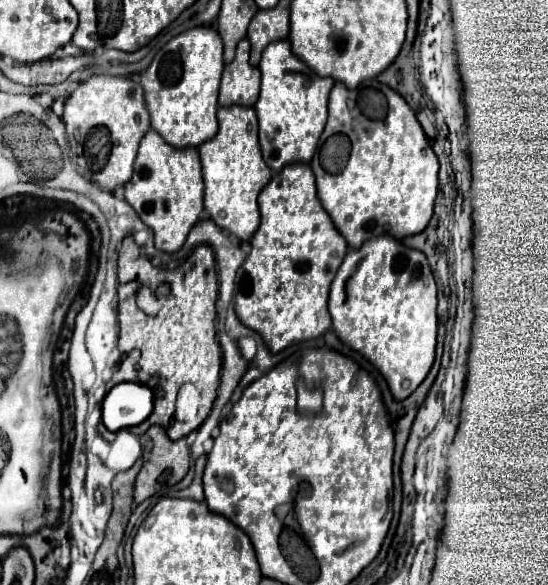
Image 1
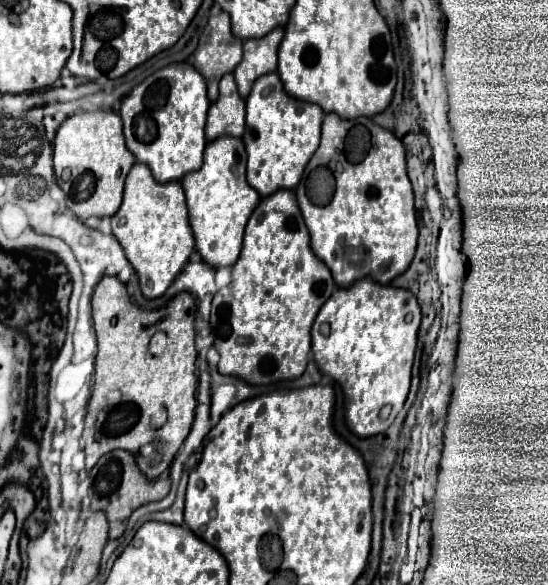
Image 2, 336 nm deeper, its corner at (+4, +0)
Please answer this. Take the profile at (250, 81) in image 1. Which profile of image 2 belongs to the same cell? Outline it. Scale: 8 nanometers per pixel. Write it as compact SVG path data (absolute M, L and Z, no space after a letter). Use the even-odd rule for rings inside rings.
M226 73L220 81L220 97L208 109L206 139L212 141L220 135L242 137L246 127L246 103L238 95L238 87L232 73Z

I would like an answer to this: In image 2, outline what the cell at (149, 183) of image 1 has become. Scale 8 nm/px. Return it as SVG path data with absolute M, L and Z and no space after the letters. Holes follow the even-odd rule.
M134 163L126 177L124 201L112 217L112 233L126 251L128 261L140 277L142 293L150 299L164 295L178 271L194 251L194 235L188 223L184 189L178 181L158 183L144 163Z

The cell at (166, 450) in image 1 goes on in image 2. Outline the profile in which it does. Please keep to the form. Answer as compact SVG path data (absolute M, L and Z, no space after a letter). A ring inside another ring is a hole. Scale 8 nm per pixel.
M114 449L114 451L106 453L96 463L90 477L94 479L94 497L90 497L92 499L90 509L106 513L108 523L110 523L110 539L116 539L124 533L128 517L132 515L132 511L136 507L150 503L150 501L160 501L170 491L170 473L168 471L162 473L158 479L148 479L138 469L134 455L130 451L124 451L124 449Z

